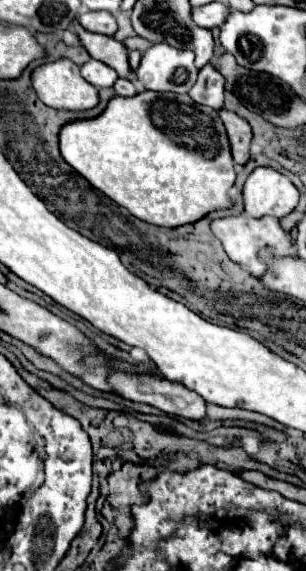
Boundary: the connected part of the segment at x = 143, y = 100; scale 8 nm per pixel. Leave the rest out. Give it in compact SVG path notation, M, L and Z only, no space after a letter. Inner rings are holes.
M149 90L133 98L115 96L99 118L65 124L59 140L61 156L77 172L81 172L81 176L89 180L93 188L101 190L113 202L121 204L147 224L177 228L199 222L209 212L227 210L233 206L229 188L235 184L235 168L225 126L213 108L199 106L187 94L183 96L183 102L181 96Z

